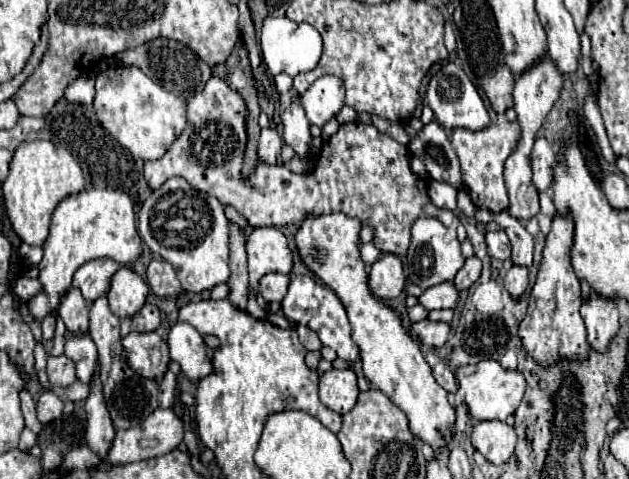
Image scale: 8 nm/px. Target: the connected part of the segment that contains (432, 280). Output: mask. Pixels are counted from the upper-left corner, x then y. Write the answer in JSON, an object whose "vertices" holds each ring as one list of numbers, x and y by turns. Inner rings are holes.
{"vertices":[[420,218,412,226,412,240,410,240,410,248,406,254,404,272,406,272,406,278,412,284,420,286,422,290,432,288,442,282,452,282,456,272,464,266,464,258,460,254,460,242,444,240,444,236,446,236,446,226,440,224,440,220,436,218]]}

